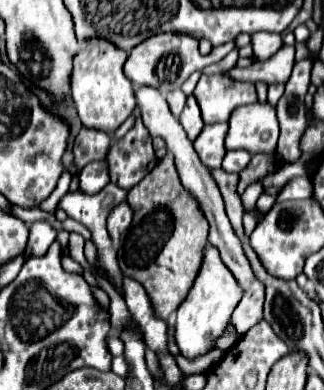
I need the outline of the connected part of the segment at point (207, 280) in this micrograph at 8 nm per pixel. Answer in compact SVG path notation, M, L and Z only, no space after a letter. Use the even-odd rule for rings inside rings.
M207 244L205 252L203 252L203 264L193 282L193 288L189 290L187 298L175 312L175 316L177 316L175 342L181 350L181 354L187 358L195 358L195 356L209 352L213 348L215 338L219 334L223 334L225 324L229 322L241 296L243 296L243 288L235 282L235 276L231 274L231 270L227 270L227 266L223 266L223 260L219 258L219 250L215 250L215 246L211 246L211 244Z

